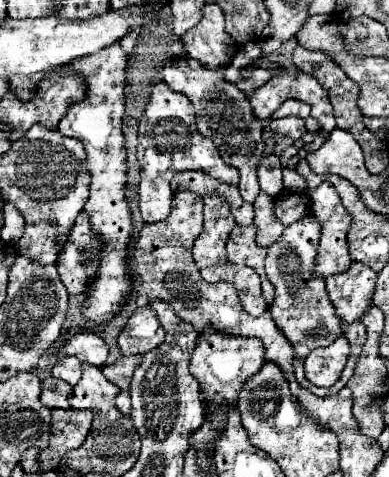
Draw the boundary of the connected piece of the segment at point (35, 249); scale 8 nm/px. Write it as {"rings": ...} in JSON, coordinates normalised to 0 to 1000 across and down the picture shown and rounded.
{"rings":[[[67,472],[62,493],[41,509],[41,526],[103,556],[144,551],[154,522],[134,505],[134,472]]]}

